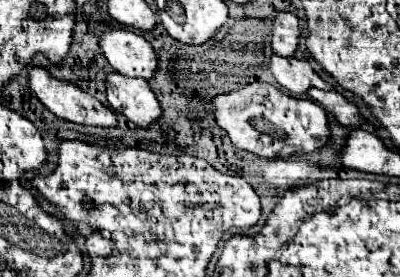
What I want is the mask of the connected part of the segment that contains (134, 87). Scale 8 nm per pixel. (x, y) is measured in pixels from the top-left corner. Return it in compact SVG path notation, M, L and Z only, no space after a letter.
M119 72L107 74L107 100L115 112L123 114L129 122L143 130L147 130L163 114L147 80L127 78Z

